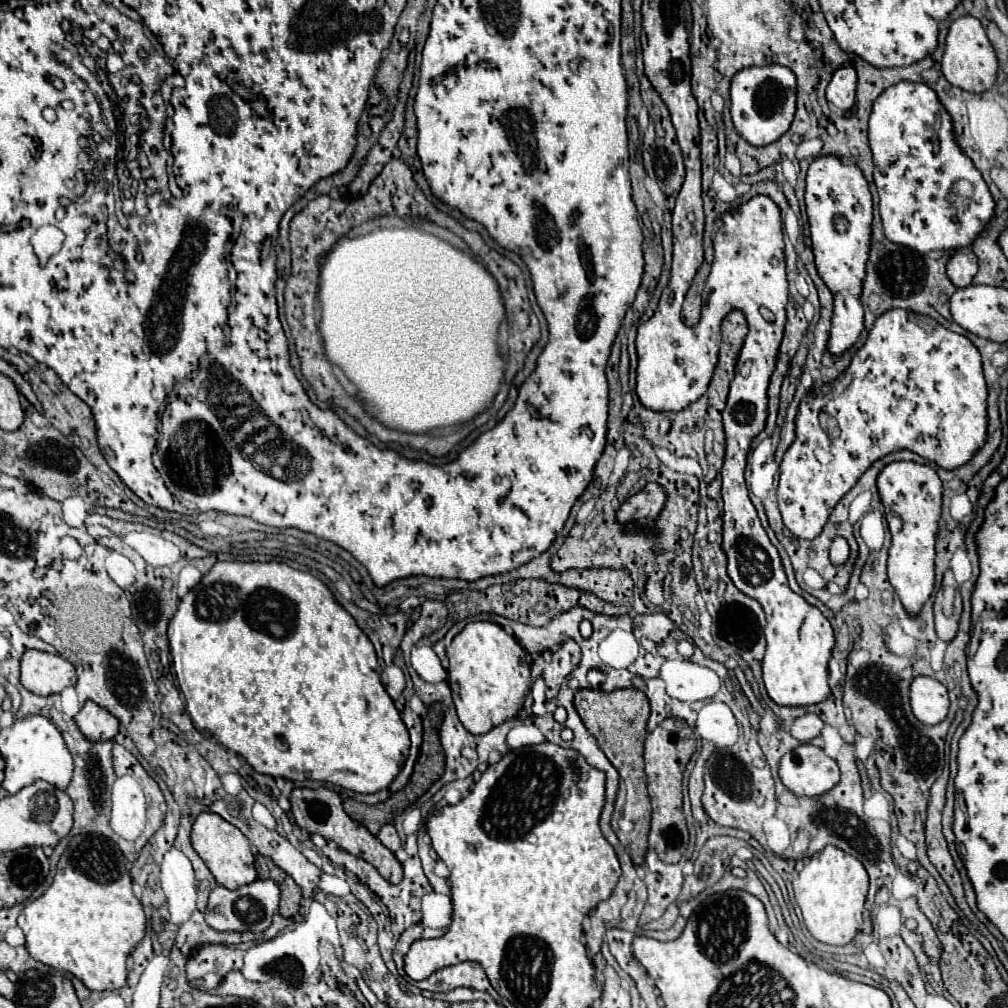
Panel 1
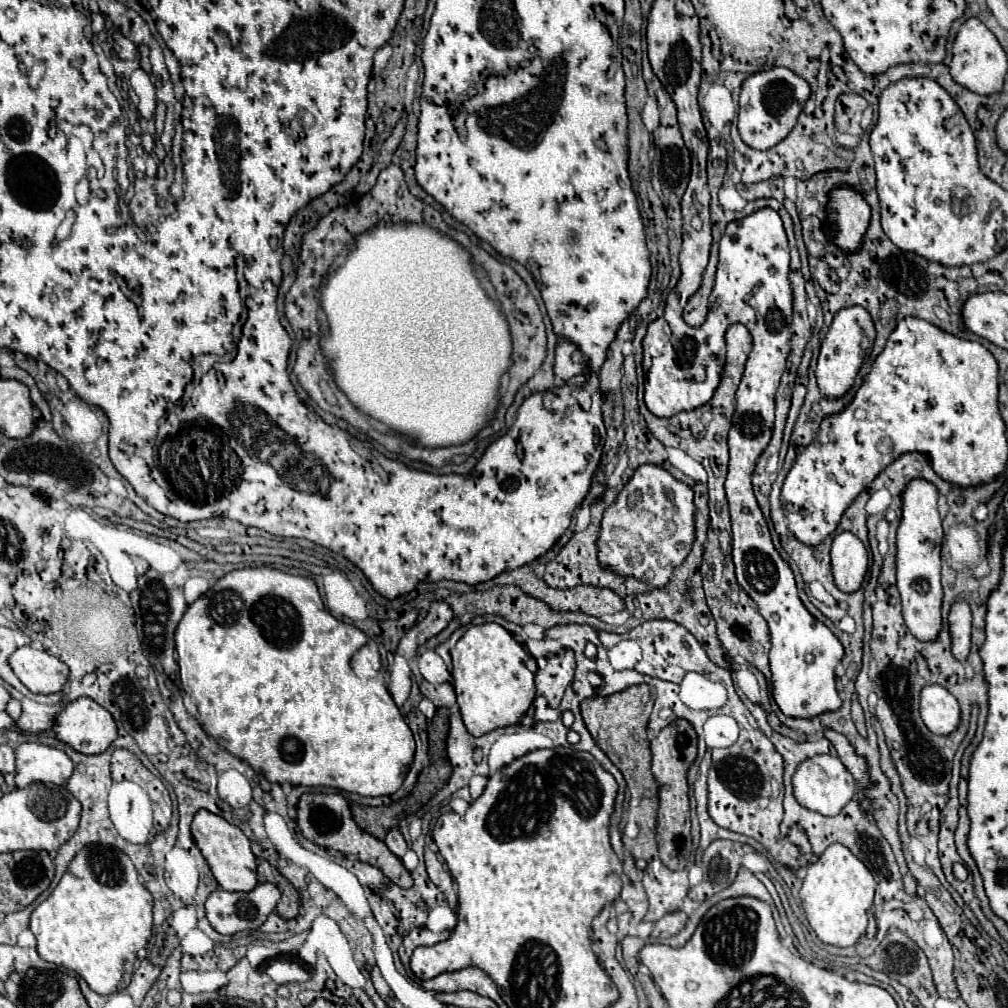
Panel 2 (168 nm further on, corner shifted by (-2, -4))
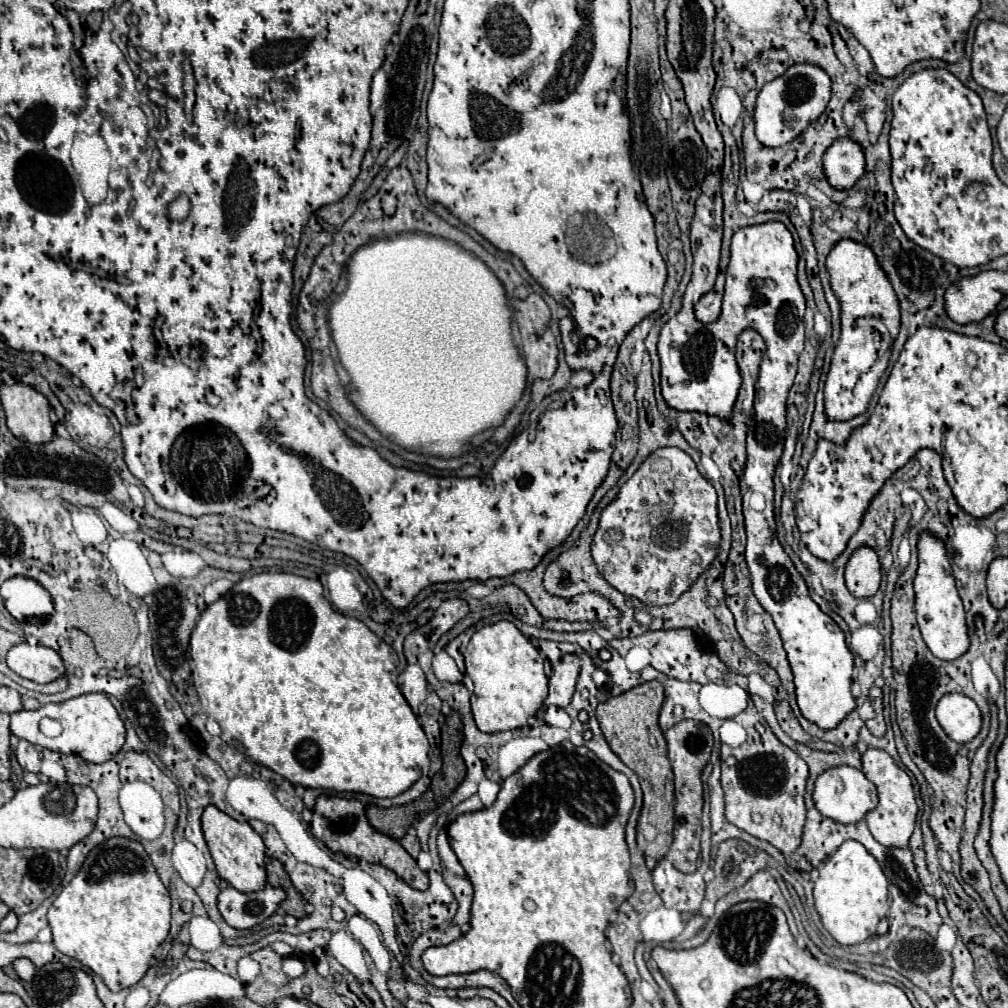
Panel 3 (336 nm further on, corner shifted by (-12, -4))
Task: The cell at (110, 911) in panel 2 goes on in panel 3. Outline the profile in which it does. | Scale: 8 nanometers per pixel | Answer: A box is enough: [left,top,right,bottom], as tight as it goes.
[48,838,170,992]

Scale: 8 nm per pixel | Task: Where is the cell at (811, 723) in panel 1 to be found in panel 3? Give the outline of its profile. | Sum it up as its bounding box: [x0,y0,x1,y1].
[862,748,918,848]

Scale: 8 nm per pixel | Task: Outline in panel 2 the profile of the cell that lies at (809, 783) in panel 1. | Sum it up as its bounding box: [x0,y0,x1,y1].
[792,754,854,816]

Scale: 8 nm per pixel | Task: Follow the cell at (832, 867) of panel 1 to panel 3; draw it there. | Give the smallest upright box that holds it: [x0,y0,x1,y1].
[814,840,888,944]

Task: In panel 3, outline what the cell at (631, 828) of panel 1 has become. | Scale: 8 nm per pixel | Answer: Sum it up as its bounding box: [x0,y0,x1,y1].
[596,680,674,860]

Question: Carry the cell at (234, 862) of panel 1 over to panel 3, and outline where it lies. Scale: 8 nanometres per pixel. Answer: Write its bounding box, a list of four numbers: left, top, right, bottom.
[202,806,266,892]

